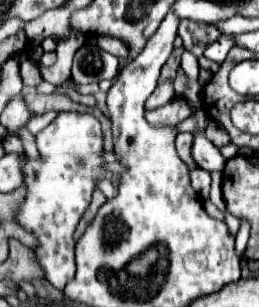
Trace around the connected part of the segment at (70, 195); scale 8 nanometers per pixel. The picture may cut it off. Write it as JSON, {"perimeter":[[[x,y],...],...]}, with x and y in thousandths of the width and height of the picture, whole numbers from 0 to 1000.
{"perimeter":[[[224,368],[224,381],[139,440],[139,472],[147,472],[147,505],[154,511],[116,511],[116,505],[85,505],[77,531],[85,531],[85,570],[93,570],[93,609],[100,609],[100,642],[77,661],[77,674],[62,681],[62,726],[85,733],[108,759],[124,759],[147,792],[124,805],[131,844],[139,857],[162,870],[178,909],[216,935],[216,941],[247,941],[255,922],[270,909],[286,909],[286,752],[301,739],[301,720],[317,713],[324,687],[340,681],[347,655],[355,655],[355,629],[378,616],[378,590],[386,583],[417,583],[432,590],[432,603],[463,596],[463,577],[432,557],[417,557],[402,537],[402,453],[394,453],[394,420],[371,381],[355,375],[324,375],[324,368]]]}

